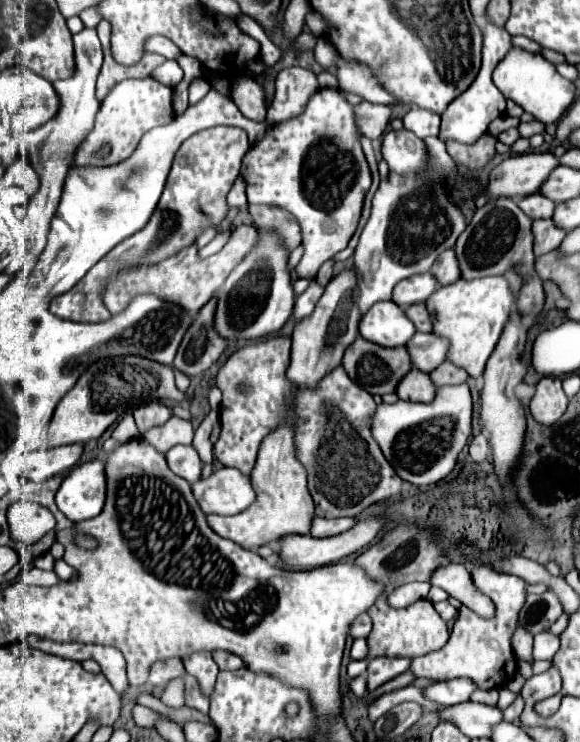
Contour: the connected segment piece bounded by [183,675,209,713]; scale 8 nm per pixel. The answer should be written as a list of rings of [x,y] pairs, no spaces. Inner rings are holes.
[[[183,675],[183,681],[185,681],[185,705],[201,713],[209,713],[209,699],[201,697],[201,689],[197,689],[197,679],[191,675]]]

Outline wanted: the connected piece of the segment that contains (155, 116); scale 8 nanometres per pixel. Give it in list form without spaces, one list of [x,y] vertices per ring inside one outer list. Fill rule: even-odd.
[[[121,81],[115,85],[115,89],[111,89],[111,93],[101,103],[95,129],[93,133],[89,133],[89,139],[83,141],[81,149],[75,153],[73,167],[115,165],[135,151],[139,139],[147,129],[167,125],[171,119],[173,119],[173,93],[167,85],[161,85],[159,81]],[[99,147],[111,147],[109,155],[99,157]]]

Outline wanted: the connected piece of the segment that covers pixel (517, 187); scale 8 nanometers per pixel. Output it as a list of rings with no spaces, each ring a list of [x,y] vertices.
[[[523,153],[501,161],[489,173],[487,197],[527,197],[539,191],[541,181],[557,167],[557,157],[549,153]]]

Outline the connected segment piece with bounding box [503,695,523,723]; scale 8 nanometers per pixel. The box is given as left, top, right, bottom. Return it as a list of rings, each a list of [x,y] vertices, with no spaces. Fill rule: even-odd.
[[[521,695],[503,711],[503,717],[505,717],[505,721],[515,721],[519,715],[521,715],[521,711],[523,711],[523,699],[521,699]]]

